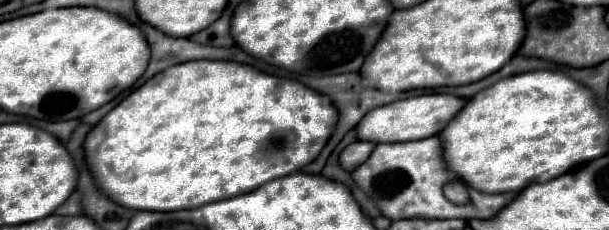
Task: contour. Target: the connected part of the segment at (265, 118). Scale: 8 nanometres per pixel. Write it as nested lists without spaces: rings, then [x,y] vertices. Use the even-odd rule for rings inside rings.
[[[186,61],[186,63],[180,63],[180,65],[172,65],[172,67],[164,69],[162,73],[156,73],[144,85],[140,85],[128,97],[124,97],[106,117],[102,117],[100,123],[86,135],[84,159],[86,159],[86,165],[88,165],[88,169],[90,169],[90,173],[96,181],[96,187],[110,201],[118,203],[120,207],[136,209],[136,211],[196,209],[196,207],[202,207],[206,203],[214,203],[214,201],[222,201],[222,199],[230,199],[230,197],[254,191],[256,187],[260,187],[260,185],[264,185],[272,179],[296,173],[298,169],[308,165],[312,159],[316,159],[316,155],[322,151],[324,143],[328,141],[328,137],[334,131],[332,127],[336,125],[336,117],[338,117],[338,111],[328,97],[308,89],[306,85],[302,85],[294,79],[284,81],[282,77],[266,75],[266,73],[262,73],[262,71],[258,71],[250,65],[240,65],[240,63],[234,63],[234,61]]]

